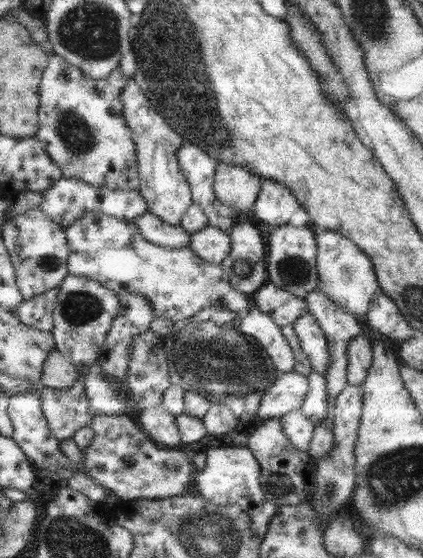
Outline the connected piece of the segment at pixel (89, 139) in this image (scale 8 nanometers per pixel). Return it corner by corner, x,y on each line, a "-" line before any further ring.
49,55
49,63
43,71
40,82
38,106
38,131
35,137
42,143
44,151
58,166
64,178
82,180
94,187
109,187
112,191
138,190
139,175
137,172
137,159
135,143
132,139
131,129
123,117
123,105
120,99
121,89
127,82
122,73
121,66
114,69
104,79
86,77
78,67
70,65
58,55

